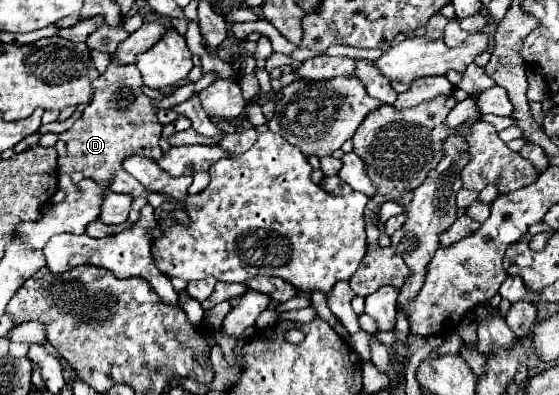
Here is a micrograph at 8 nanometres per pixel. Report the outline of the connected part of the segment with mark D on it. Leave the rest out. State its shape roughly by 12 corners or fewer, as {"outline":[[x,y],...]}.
{"outline":[[134,64],[94,80],[60,134],[62,174],[108,190],[130,154],[156,155],[162,124]]}

